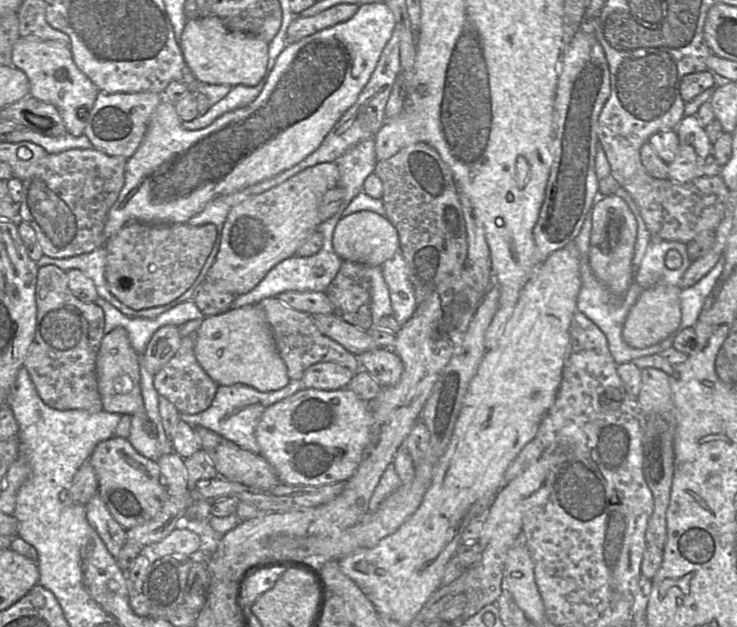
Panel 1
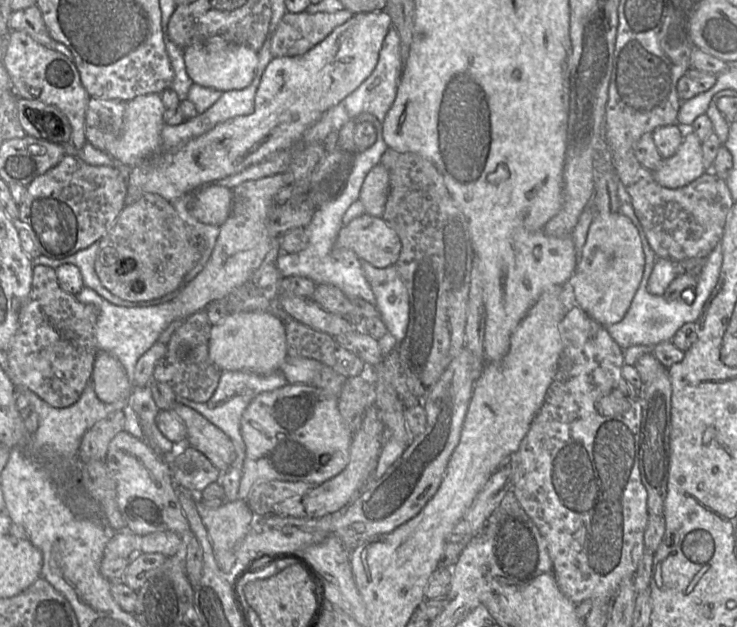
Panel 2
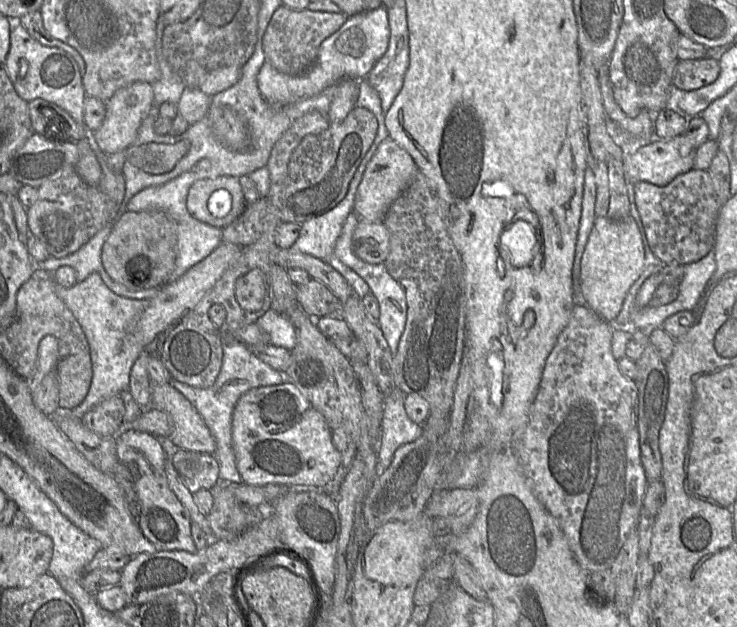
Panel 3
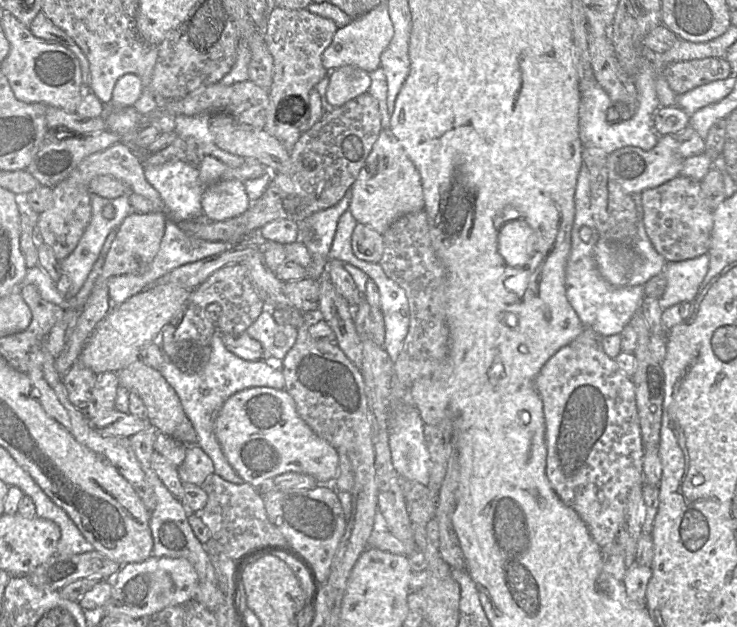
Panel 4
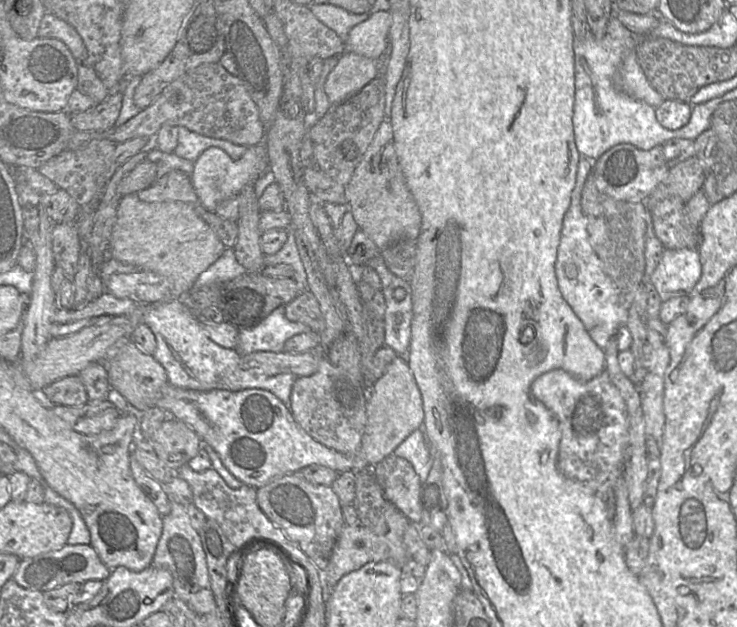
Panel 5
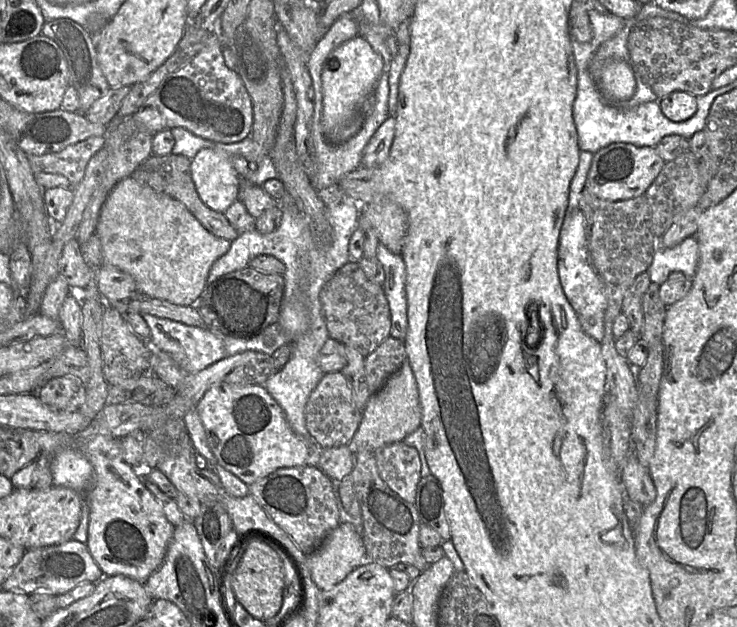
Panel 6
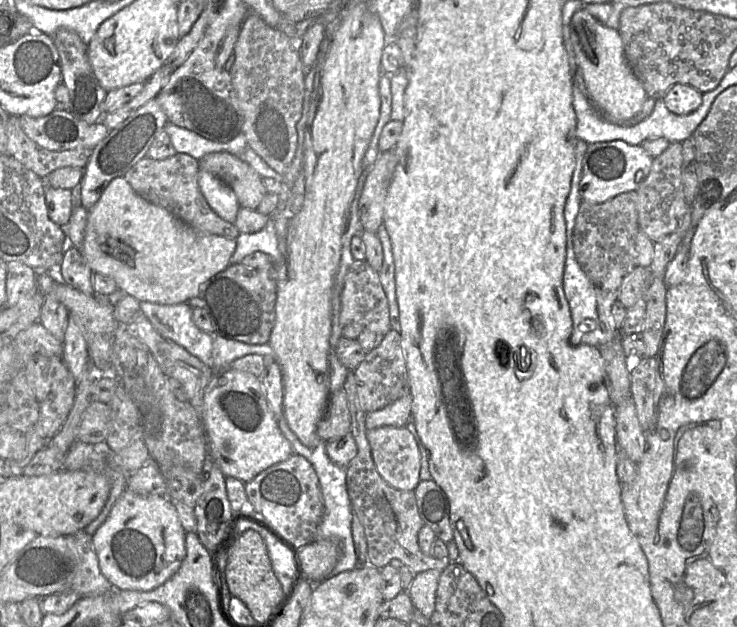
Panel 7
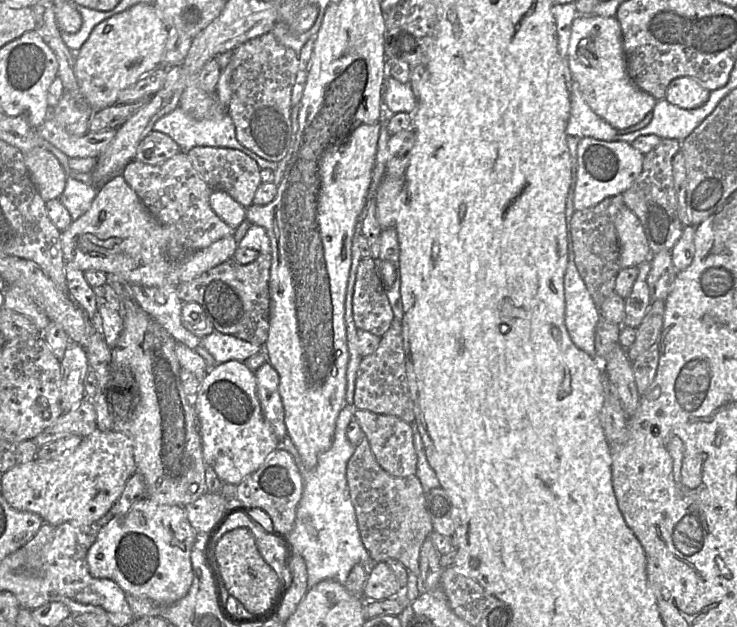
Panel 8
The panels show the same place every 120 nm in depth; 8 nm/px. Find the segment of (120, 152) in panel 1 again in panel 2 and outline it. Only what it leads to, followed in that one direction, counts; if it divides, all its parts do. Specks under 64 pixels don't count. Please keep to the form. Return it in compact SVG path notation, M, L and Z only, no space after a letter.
M90 97L86 110L86 140L107 153L110 143L120 134L126 102Z

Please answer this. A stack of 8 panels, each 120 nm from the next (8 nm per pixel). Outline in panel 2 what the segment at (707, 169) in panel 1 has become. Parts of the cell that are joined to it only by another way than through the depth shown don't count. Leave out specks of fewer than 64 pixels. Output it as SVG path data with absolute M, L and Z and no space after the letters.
M686 129L676 153L663 159L660 167L651 172L661 186L675 189L689 184L706 171L702 142L693 130Z

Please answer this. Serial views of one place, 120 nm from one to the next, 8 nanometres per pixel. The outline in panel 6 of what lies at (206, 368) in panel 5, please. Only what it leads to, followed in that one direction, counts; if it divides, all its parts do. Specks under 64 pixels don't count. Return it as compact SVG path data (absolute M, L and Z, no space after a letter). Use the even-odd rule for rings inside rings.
M148 313L142 314L142 316L150 329L151 347L169 354L189 374L198 373L227 357L223 340L209 328L191 326ZM293 351L282 369L262 384L282 408L292 430L305 440L313 439L306 427L305 405L321 376L315 358L302 357Z

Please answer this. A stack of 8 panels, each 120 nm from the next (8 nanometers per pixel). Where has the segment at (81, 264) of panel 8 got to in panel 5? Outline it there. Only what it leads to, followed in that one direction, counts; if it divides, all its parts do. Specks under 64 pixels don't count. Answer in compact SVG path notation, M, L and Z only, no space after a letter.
M136 193L120 197L110 245L113 258L165 277L172 284L175 296L181 296L182 299L192 291L200 274L227 249L210 226L197 214L193 205L183 201L144 202Z

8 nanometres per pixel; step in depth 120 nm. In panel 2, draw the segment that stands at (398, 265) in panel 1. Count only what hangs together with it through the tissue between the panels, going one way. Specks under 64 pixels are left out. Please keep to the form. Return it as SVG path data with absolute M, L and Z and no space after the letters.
M363 260L360 265L375 296L375 307L379 316L399 345L405 337L408 325L409 297L407 289L394 265L376 268Z

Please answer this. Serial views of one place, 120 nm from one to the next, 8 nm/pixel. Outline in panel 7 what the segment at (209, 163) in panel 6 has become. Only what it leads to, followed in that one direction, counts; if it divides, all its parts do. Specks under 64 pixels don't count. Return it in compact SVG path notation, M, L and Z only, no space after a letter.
M203 169L198 172L198 185L211 209L225 221L234 223L240 204L232 188Z

